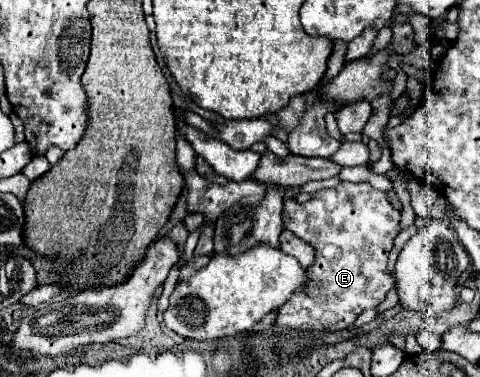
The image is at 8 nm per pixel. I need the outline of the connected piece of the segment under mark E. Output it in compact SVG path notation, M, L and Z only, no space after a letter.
M341 182L335 188L317 190L313 198L305 204L299 204L293 198L285 200L285 208L283 208L285 228L315 248L315 262L313 266L307 268L309 288L301 290L299 294L293 294L285 302L285 306L279 308L277 324L283 328L297 328L311 332L343 330L349 328L363 310L379 306L385 300L385 294L395 284L387 272L387 256L389 250L393 248L395 236L399 234L399 220L401 214L391 206L387 194L375 190L369 182Z

